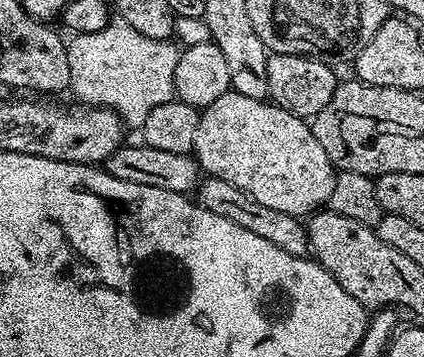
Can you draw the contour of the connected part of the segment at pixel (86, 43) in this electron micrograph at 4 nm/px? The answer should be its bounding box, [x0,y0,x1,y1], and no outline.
[67,19,179,129]

